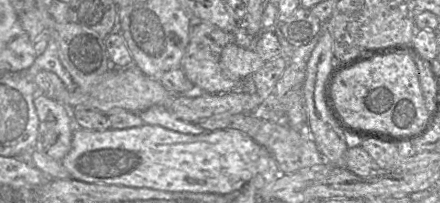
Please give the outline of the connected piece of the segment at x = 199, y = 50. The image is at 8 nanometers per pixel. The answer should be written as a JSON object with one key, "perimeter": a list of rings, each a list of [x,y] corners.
{"perimeter":[[[201,22],[192,26],[189,44],[181,62],[181,69],[188,80],[203,93],[219,94],[241,91],[242,80],[227,78],[220,67],[220,56],[223,48],[233,42],[232,33],[224,32],[210,23]]]}

